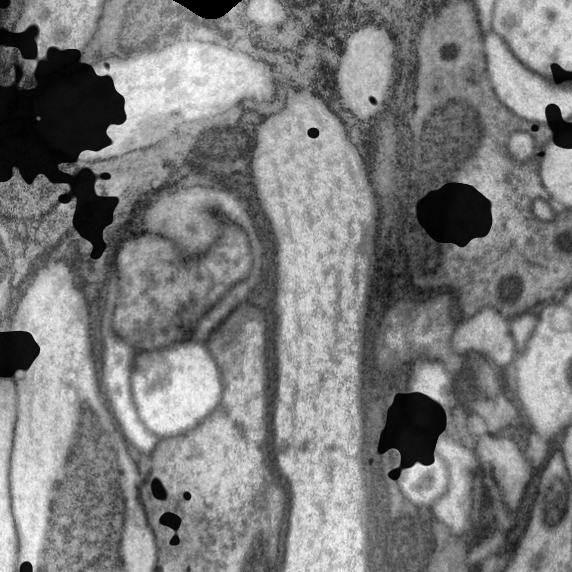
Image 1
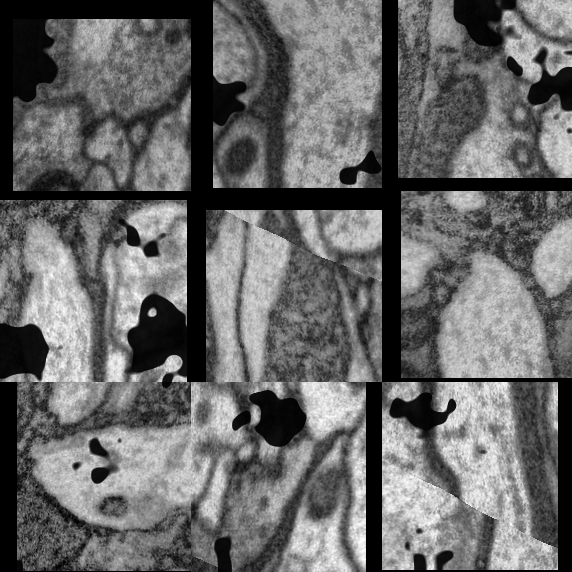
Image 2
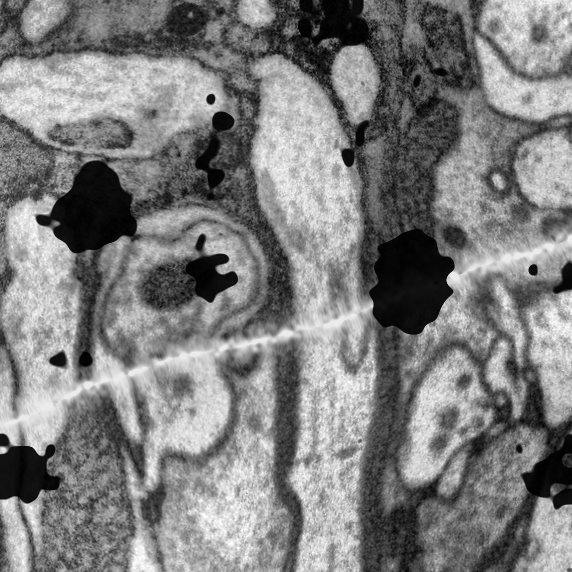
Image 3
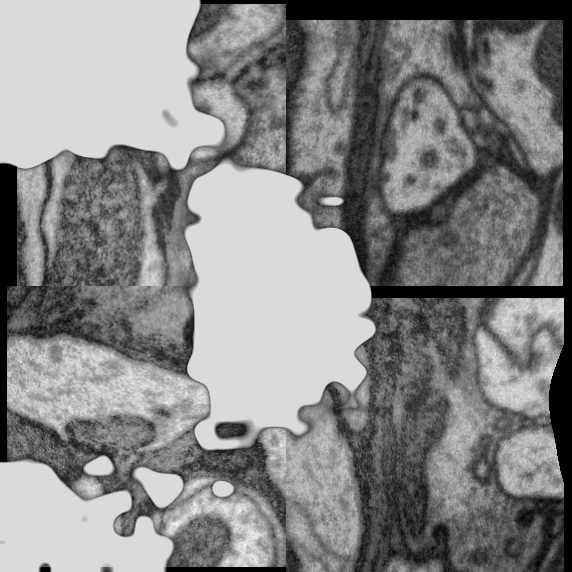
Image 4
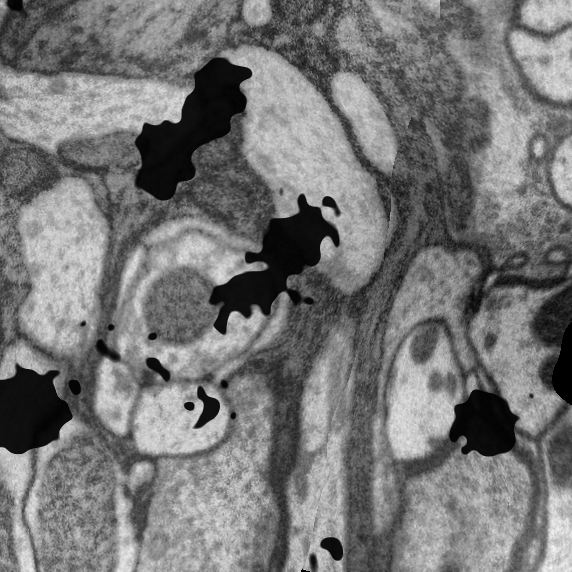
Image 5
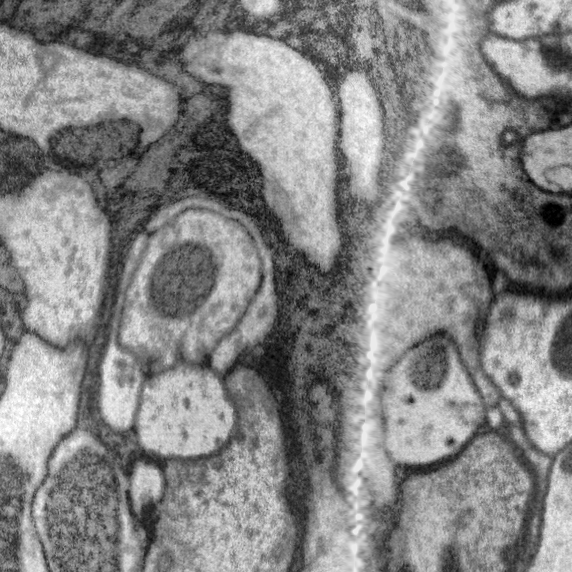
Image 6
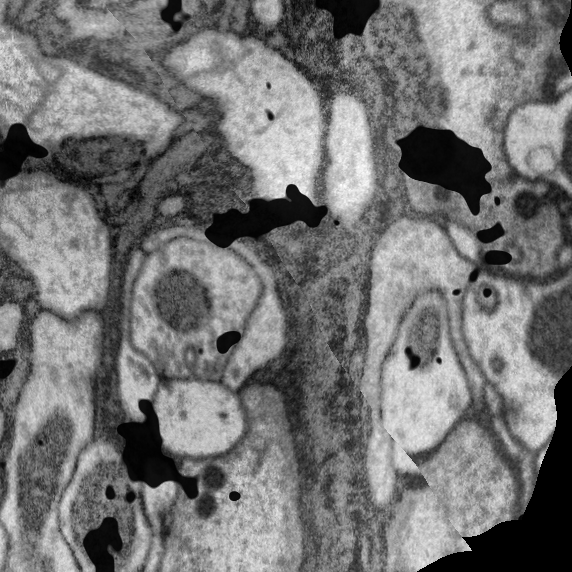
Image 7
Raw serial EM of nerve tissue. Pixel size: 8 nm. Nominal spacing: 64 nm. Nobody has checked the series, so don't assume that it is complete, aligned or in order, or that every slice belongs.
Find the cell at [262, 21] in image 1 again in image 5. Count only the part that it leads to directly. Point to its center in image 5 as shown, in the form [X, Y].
[258, 8]

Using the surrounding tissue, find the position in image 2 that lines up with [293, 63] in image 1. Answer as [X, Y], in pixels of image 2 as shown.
[493, 246]

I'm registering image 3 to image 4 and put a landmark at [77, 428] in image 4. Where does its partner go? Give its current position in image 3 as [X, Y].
[50, 128]

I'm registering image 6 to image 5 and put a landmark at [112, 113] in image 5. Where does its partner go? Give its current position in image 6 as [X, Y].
[105, 98]

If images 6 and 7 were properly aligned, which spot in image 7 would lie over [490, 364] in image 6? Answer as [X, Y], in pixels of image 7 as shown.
[475, 342]

